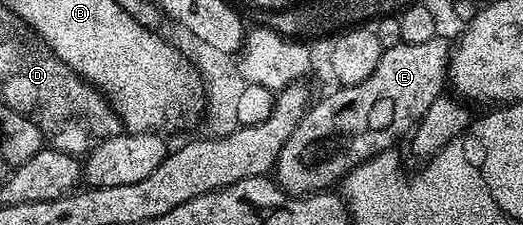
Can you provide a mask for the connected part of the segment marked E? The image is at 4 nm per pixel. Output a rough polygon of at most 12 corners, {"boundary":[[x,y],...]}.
{"boundary":[[451,45],[386,49],[305,110],[275,166],[293,197],[392,150],[446,92]]}

